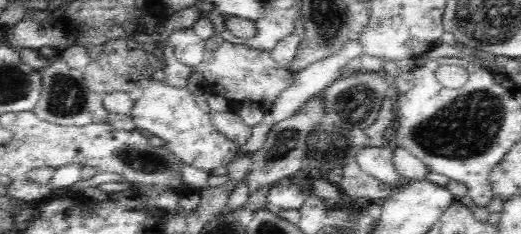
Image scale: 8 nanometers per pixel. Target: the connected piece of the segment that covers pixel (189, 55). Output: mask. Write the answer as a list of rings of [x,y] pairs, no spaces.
[[[193,28],[173,32],[173,35],[168,37],[167,43],[173,47],[176,60],[191,70],[195,70],[203,61],[204,41],[197,36]]]

